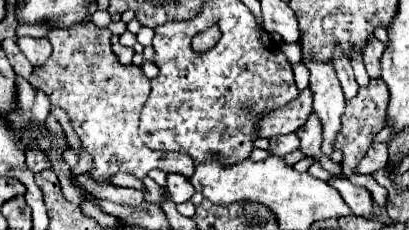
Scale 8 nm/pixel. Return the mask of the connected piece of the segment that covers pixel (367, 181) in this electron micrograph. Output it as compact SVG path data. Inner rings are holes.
M370 80L370 84L366 88L360 88L356 98L354 100L348 100L346 102L346 112L342 116L342 130L340 134L336 136L336 144L334 148L336 150L342 150L344 152L344 160L342 160L342 174L356 186L364 186L370 194L372 194L372 200L384 208L388 204L388 192L384 192L384 188L380 188L380 184L376 184L376 178L374 176L364 176L364 174L358 174L356 168L360 164L360 160L364 158L364 154L368 152L370 144L372 144L372 138L376 132L380 132L384 128L384 114L386 114L386 104L388 104L388 88L384 84L384 80Z

